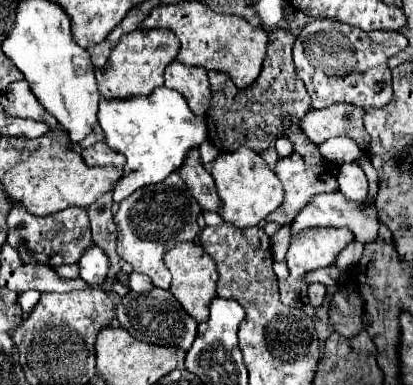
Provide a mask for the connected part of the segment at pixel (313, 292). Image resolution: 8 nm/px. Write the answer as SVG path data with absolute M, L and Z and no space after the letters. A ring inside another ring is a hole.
M311 283L307 293L309 293L309 301L311 301L311 305L319 307L319 305L323 303L323 297L325 297L325 293L327 293L327 287L321 285L321 283Z

